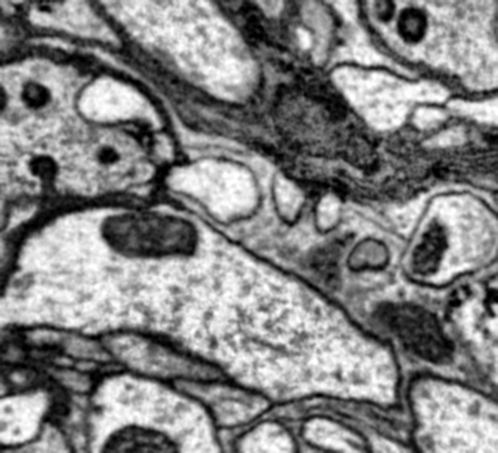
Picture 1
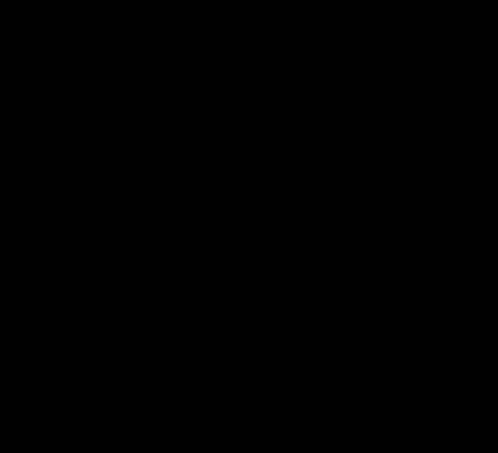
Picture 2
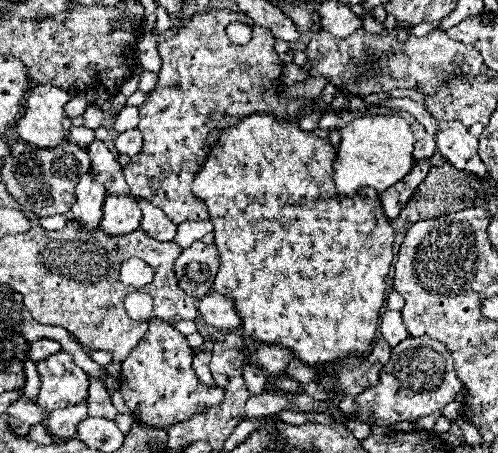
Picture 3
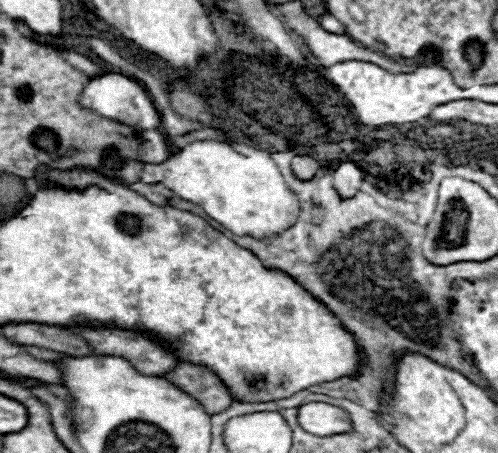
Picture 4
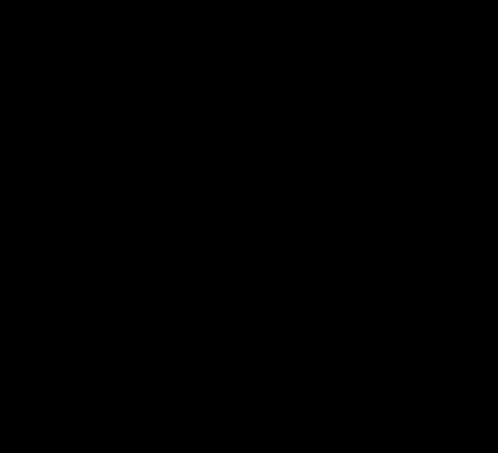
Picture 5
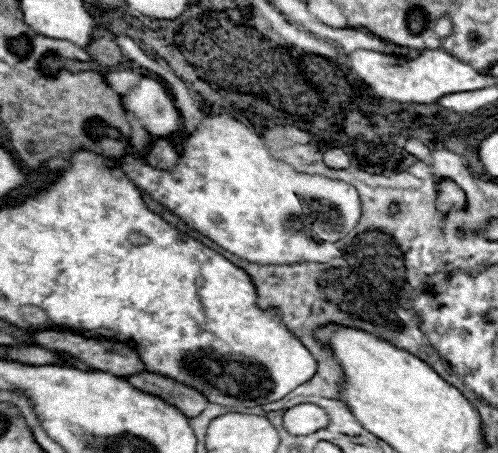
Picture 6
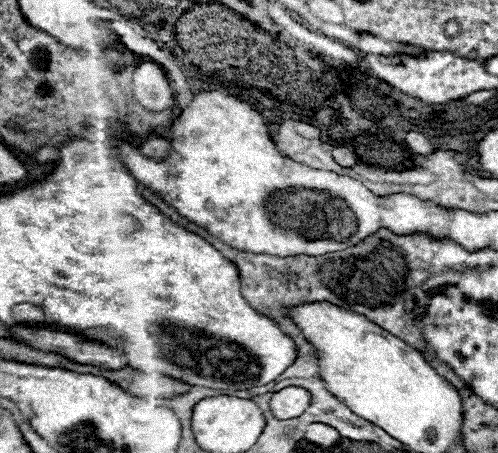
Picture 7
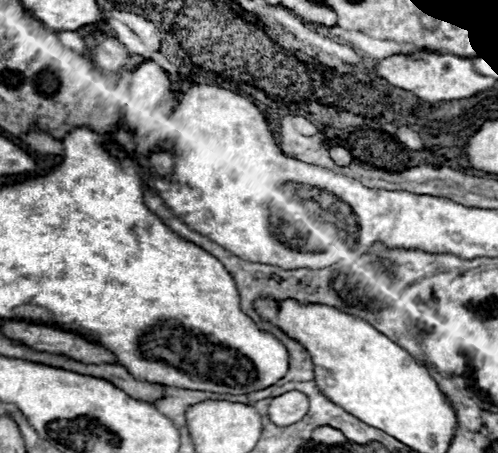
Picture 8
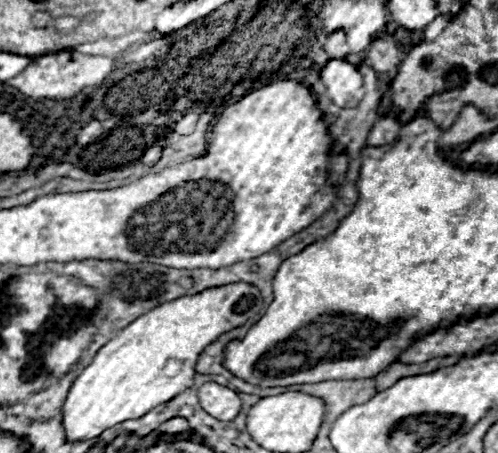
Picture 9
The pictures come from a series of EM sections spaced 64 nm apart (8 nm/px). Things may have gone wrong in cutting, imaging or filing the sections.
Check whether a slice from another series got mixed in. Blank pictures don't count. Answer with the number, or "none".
3

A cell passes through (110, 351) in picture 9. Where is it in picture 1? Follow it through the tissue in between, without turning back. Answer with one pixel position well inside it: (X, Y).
(462, 433)

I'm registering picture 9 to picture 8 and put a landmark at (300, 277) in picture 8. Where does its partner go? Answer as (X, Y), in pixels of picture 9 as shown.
(202, 274)

